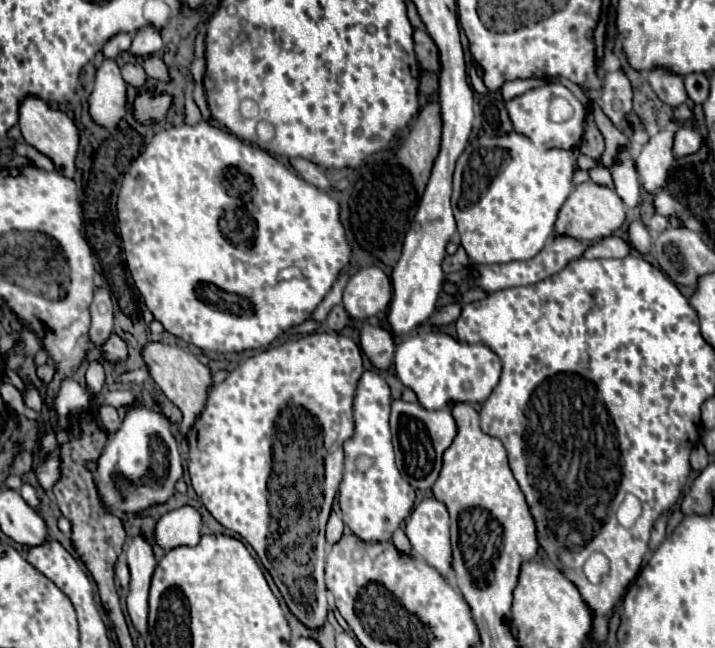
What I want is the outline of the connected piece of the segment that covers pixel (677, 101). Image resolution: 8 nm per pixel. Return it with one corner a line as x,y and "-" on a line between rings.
655,68
647,74
647,80
651,84
651,88
655,90
655,94
659,96
661,102
665,102
671,108
677,108
681,104
685,104
687,100
687,92
683,86
683,78
671,72
665,72
661,68

